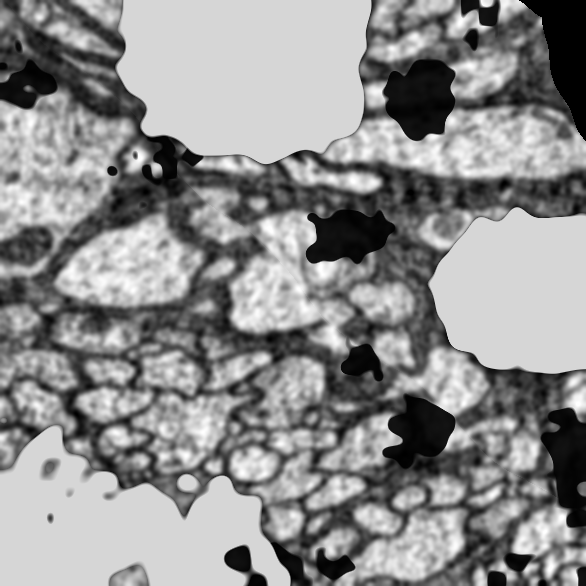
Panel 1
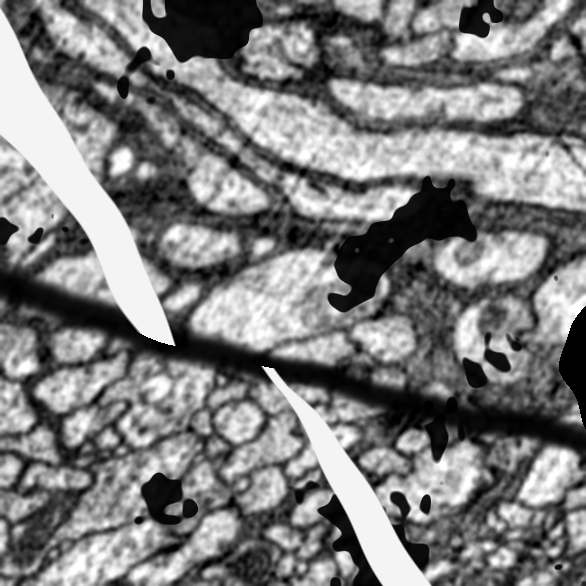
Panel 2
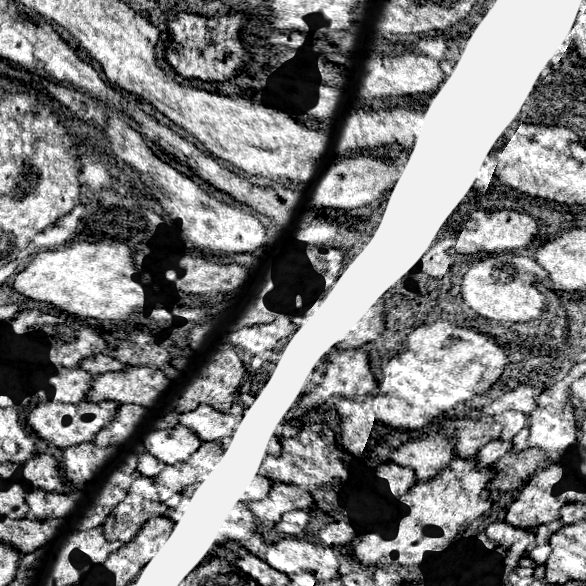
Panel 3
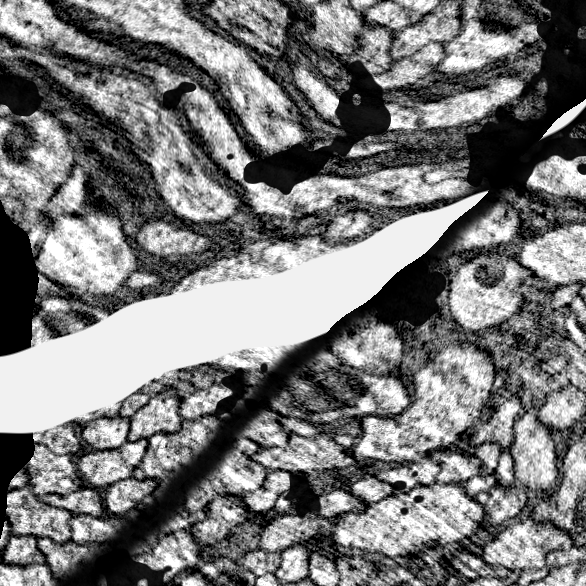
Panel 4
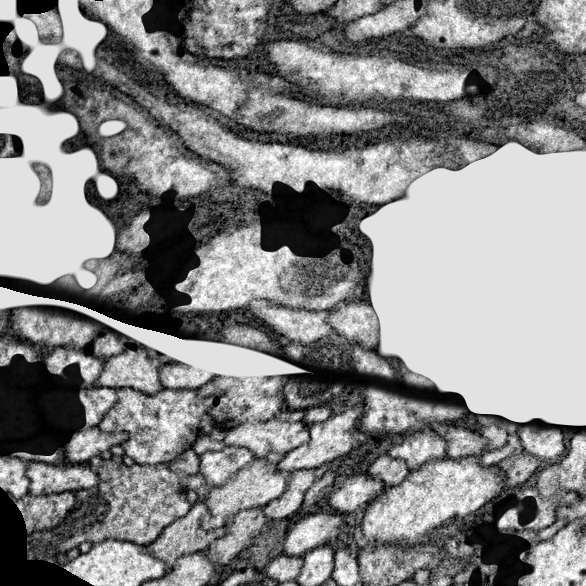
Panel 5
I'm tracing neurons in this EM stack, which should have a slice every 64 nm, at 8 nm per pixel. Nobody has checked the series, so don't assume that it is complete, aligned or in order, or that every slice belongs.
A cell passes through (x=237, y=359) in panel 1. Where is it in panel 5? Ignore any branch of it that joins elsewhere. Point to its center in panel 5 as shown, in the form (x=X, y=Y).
(x=191, y=376)

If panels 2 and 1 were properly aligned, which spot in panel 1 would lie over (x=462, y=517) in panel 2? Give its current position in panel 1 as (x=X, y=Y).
(x=449, y=573)

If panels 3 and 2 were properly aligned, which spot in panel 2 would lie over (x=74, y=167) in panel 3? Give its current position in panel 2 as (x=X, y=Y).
(x=92, y=157)

